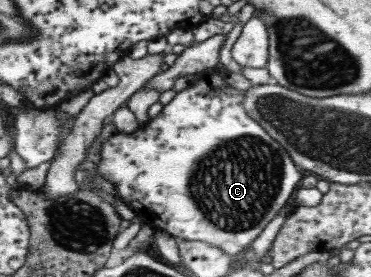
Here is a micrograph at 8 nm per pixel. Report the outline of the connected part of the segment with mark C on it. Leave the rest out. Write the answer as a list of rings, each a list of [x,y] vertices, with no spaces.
[[[214,68],[205,69],[197,73],[185,89],[177,91],[173,98],[162,106],[161,112],[149,119],[145,126],[134,130],[131,134],[117,133],[110,135],[99,146],[99,161],[95,166],[94,173],[100,174],[107,182],[112,184],[114,195],[122,202],[129,204],[129,208],[142,219],[143,224],[150,229],[161,230],[171,235],[175,240],[195,240],[203,244],[219,248],[219,252],[227,256],[236,255],[251,245],[259,235],[263,227],[279,213],[287,201],[293,198],[294,191],[298,188],[298,182],[302,179],[301,174],[295,169],[293,161],[278,142],[275,142],[256,120],[249,118],[245,112],[243,97],[244,92],[233,89],[225,81],[226,73],[221,73]]]

